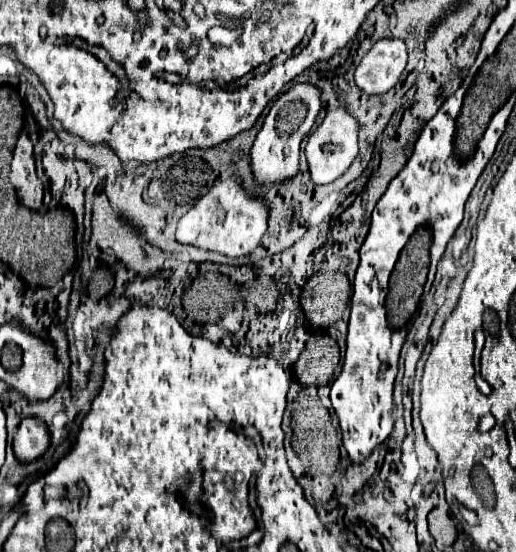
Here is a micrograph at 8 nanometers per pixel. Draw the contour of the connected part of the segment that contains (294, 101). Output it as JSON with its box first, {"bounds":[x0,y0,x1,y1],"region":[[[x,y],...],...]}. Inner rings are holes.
{"bounds":[250,84,322,186],"region":[[[296,84],[272,104],[262,128],[256,134],[254,146],[250,148],[250,170],[260,186],[272,186],[278,182],[292,180],[296,176],[300,142],[310,132],[320,108],[322,102],[318,90],[304,84]]]}

